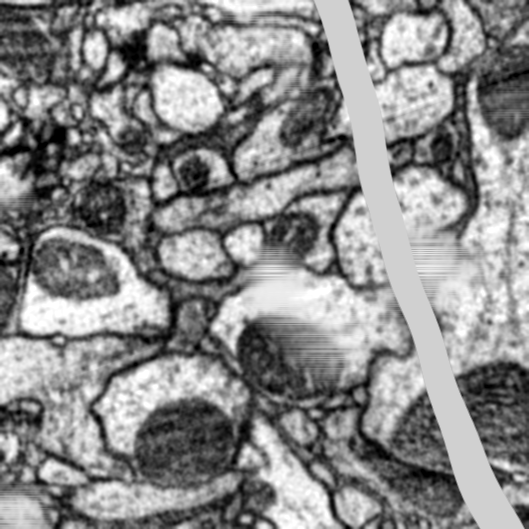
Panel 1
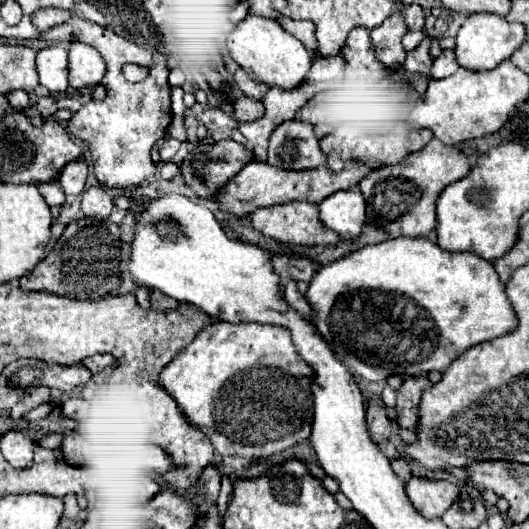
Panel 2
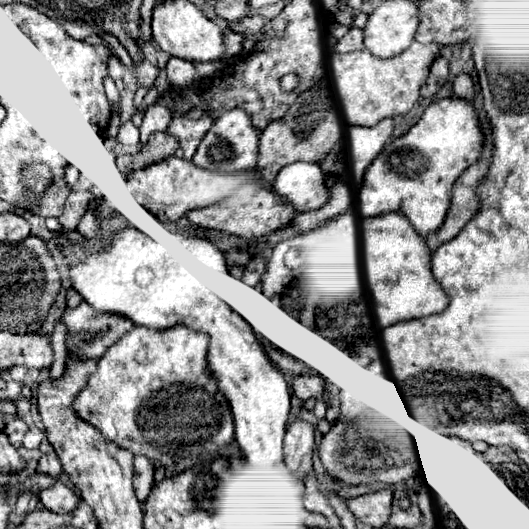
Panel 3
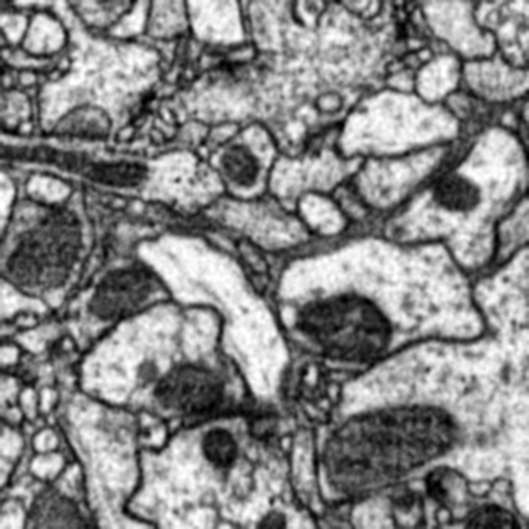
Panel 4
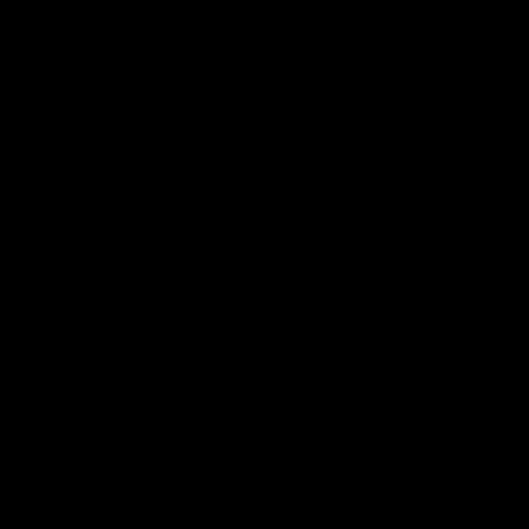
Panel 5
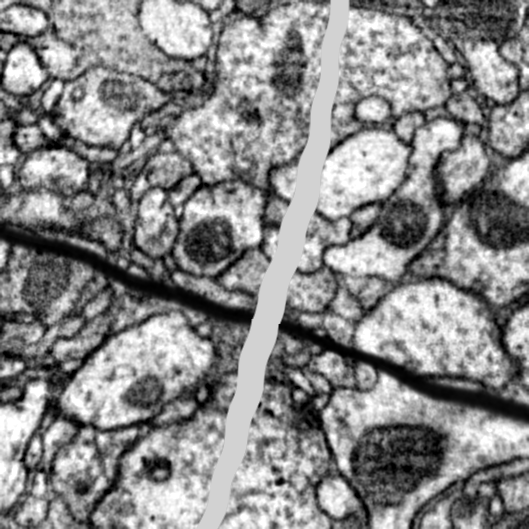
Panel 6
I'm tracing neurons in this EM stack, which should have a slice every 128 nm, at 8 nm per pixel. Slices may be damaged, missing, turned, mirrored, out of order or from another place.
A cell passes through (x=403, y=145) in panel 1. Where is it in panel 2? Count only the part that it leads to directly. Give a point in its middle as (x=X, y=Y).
(x=257, y=185)

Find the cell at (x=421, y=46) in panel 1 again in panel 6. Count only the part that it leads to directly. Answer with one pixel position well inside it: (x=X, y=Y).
(x=410, y=221)

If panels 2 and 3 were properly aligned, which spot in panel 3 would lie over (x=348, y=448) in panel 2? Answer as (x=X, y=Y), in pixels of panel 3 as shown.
(x=274, y=457)

